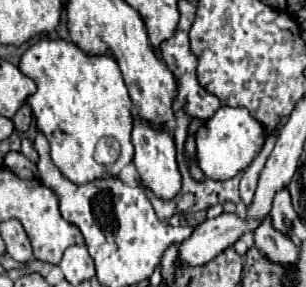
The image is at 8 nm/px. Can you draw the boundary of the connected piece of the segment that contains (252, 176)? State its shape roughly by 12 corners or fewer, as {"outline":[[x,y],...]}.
{"outline":[[268,134],[264,148],[242,174],[240,196],[252,202],[258,176],[268,160],[276,134]]}

